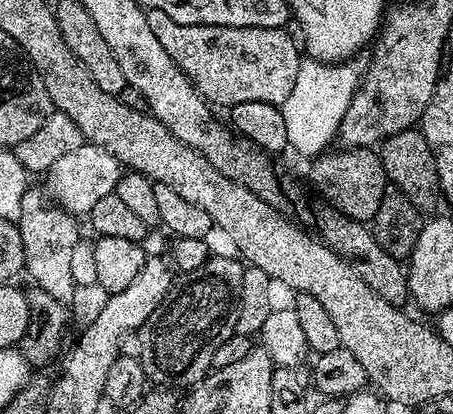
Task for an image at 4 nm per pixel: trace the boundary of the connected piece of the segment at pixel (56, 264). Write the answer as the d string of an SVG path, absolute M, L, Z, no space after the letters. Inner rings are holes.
M30 186L22 194L20 203L20 233L22 234L22 250L24 251L24 272L33 281L35 287L46 290L50 298L68 302L78 287L70 270L74 246L81 243L80 228L77 217L61 208L50 199L43 187Z

